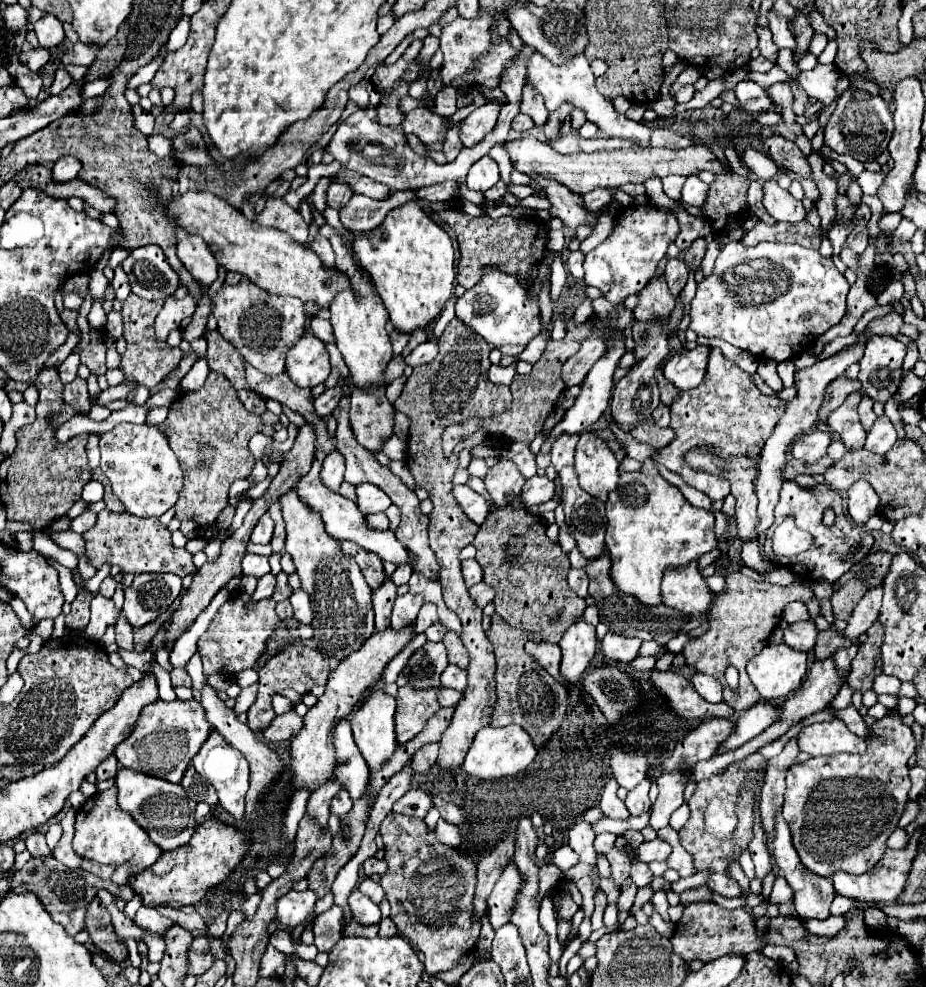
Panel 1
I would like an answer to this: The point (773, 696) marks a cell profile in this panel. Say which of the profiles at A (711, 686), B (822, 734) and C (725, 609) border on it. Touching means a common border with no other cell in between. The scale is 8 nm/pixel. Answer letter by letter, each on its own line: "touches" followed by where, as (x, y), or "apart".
A: apart
B: apart
C: touches (748, 675)

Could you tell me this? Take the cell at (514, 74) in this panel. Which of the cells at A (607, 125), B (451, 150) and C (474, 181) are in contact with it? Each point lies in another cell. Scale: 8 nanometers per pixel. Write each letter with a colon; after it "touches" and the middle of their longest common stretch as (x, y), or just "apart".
A: touches (525, 66)
B: touches (456, 155)
C: touches (474, 162)

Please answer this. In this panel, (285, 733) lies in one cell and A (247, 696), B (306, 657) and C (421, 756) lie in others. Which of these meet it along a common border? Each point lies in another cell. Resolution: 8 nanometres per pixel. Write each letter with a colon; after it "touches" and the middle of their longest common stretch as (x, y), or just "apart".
A: apart
B: touches (268, 725)
C: apart

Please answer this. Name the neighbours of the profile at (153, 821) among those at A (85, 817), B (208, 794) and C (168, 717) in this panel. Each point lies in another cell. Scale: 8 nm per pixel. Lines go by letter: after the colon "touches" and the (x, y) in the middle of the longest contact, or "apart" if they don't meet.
A: touches (135, 820)
B: touches (186, 794)
C: touches (149, 774)

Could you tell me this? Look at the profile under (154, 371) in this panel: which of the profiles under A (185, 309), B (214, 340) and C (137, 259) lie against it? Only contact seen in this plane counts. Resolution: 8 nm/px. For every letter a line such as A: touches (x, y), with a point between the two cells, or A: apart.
A: touches (153, 324)
B: apart
C: touches (145, 298)

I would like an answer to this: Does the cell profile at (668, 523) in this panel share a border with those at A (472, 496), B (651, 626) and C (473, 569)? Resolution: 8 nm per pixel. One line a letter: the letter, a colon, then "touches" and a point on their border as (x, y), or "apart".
A: apart
B: touches (623, 592)
C: apart

